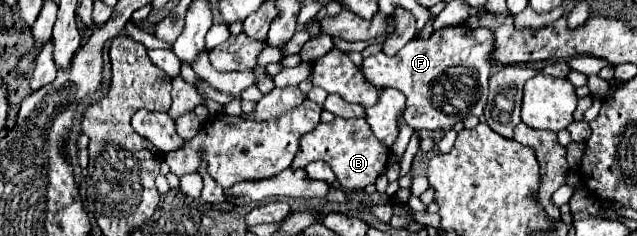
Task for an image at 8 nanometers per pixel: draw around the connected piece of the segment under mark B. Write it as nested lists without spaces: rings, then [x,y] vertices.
[[[335,117],[331,123],[319,123],[311,133],[305,133],[299,139],[299,151],[291,163],[291,169],[295,171],[299,167],[307,167],[311,161],[325,161],[333,169],[335,179],[341,183],[341,187],[365,189],[367,185],[377,181],[385,165],[389,163],[389,157],[389,147],[377,141],[373,133],[367,133],[367,121]]]

